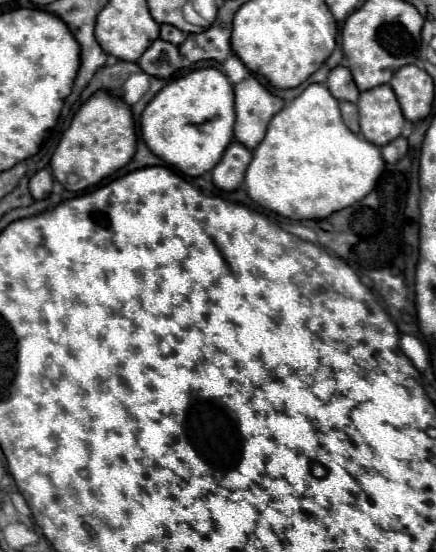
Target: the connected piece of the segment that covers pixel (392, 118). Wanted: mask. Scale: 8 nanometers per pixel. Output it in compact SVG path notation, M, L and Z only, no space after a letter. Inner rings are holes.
M389 84L361 92L357 108L361 134L369 142L375 142L375 146L385 146L401 136L405 116L399 108L397 96L393 98L393 90Z

